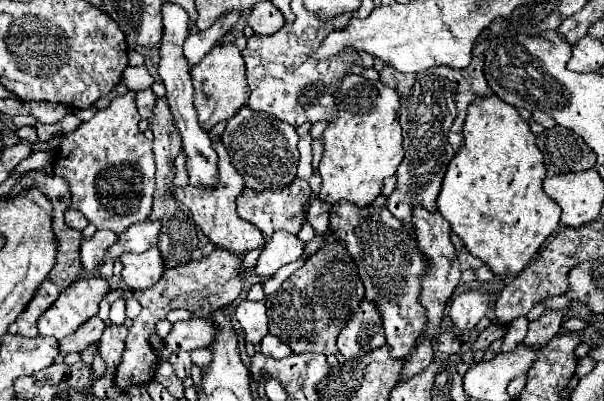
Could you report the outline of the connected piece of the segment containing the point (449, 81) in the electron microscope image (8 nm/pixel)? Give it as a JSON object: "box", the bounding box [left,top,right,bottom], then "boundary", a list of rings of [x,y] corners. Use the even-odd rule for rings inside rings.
{"box":[381,54,491,232],"boundary":[[[477,54],[475,64],[467,68],[435,66],[417,74],[401,74],[395,72],[395,68],[391,68],[389,64],[385,64],[381,70],[381,82],[397,90],[401,96],[399,124],[403,128],[405,148],[405,158],[395,172],[397,188],[387,198],[387,208],[405,224],[409,232],[413,232],[411,222],[413,204],[415,206],[421,204],[427,210],[435,210],[435,198],[439,194],[447,164],[463,144],[463,122],[467,116],[467,106],[475,100],[475,96],[489,96],[491,88],[483,74],[481,54]],[[471,68],[475,68],[473,76]]]}

